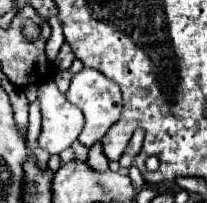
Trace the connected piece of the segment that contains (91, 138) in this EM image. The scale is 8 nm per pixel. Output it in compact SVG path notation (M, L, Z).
M84 68L82 72L78 72L72 78L72 82L70 82L70 88L66 92L66 98L84 112L86 122L84 122L84 130L78 136L78 142L86 150L90 150L106 134L106 130L120 118L120 112L122 112L122 92L120 92L120 86L114 86L114 80L106 78L98 70Z

